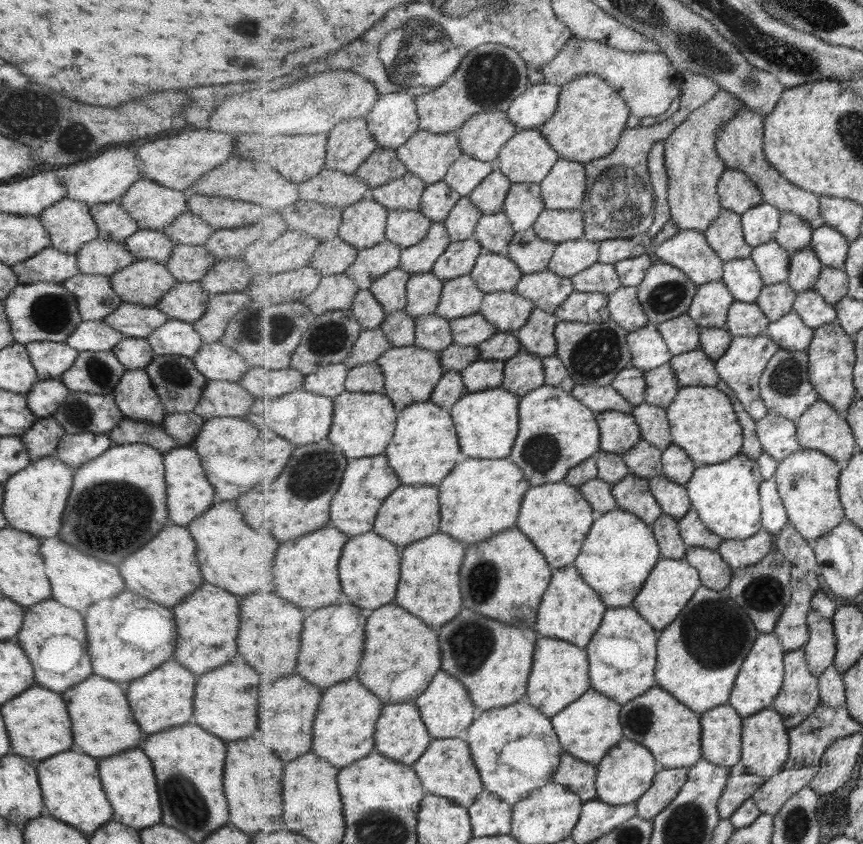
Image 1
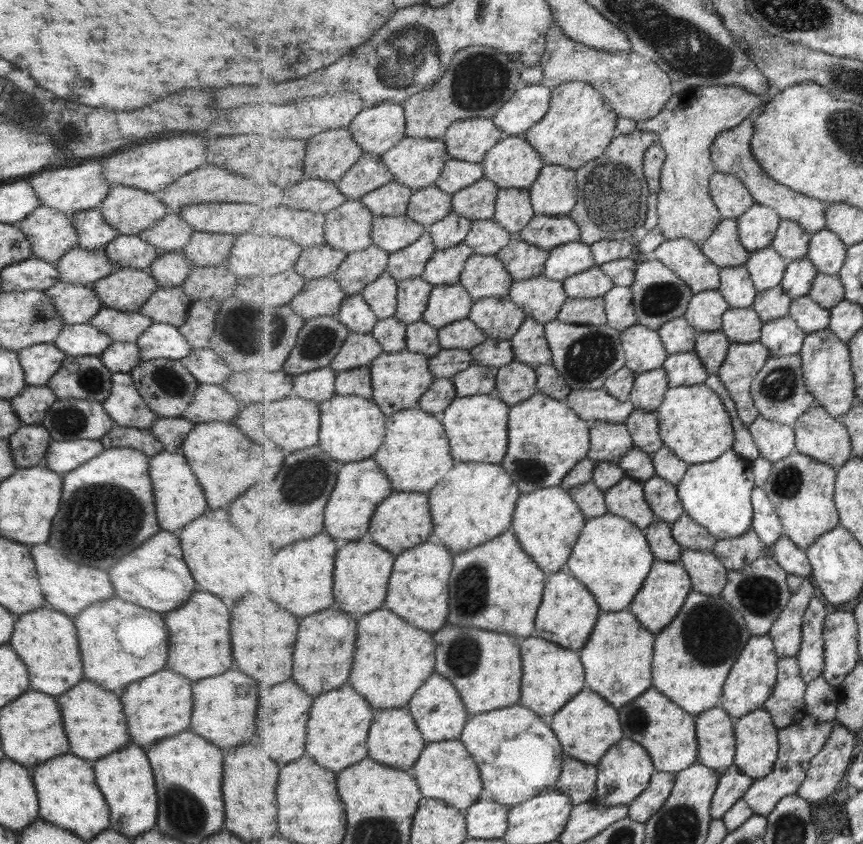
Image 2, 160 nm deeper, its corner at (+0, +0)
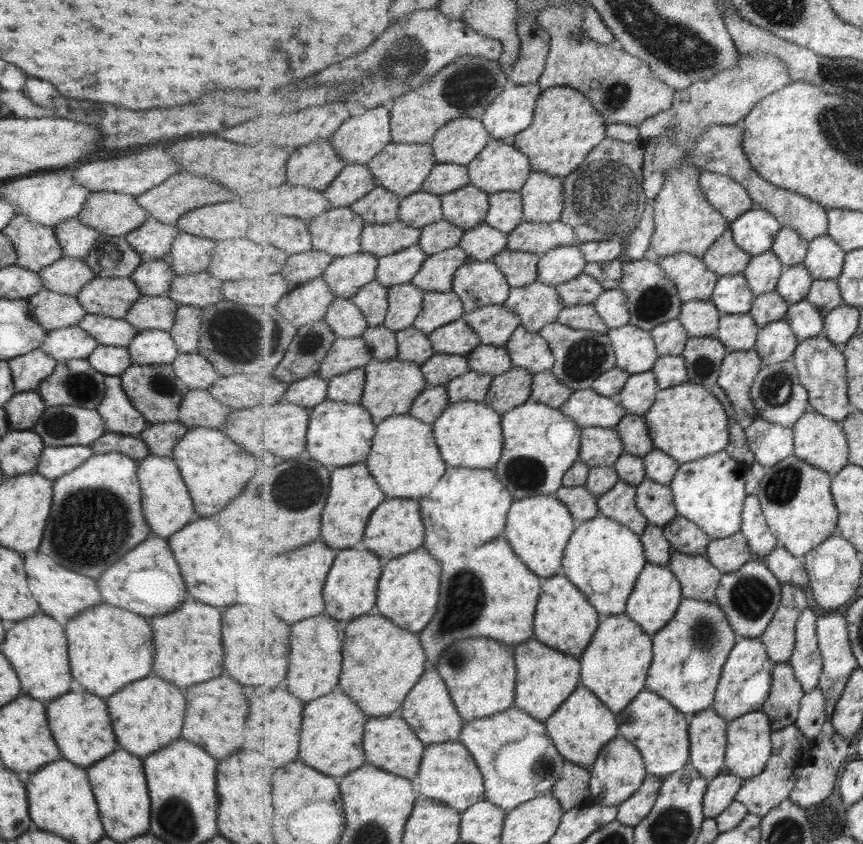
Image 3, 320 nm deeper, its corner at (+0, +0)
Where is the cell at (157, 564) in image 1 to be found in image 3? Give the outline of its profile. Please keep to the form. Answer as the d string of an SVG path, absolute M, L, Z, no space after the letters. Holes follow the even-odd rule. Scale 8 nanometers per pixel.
M155 536L142 540L139 546L129 550L119 562L109 566L95 582L103 603L117 606L121 610L131 610L133 614L147 620L151 616L177 610L175 604L181 604L183 594L186 594L185 583L179 576L178 564L175 564L167 541Z

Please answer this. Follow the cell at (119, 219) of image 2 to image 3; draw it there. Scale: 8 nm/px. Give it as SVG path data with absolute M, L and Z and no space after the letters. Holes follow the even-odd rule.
M91 192L76 214L81 224L99 234L122 237L147 219L145 209L135 204L135 196L124 193Z

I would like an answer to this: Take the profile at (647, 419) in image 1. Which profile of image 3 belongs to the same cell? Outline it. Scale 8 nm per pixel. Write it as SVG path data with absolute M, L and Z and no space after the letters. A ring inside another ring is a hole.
M628 413L615 429L621 434L622 442L629 454L644 457L655 448L644 415Z

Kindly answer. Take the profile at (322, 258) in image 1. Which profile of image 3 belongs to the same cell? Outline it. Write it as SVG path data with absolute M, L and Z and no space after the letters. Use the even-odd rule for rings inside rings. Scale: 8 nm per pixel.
M315 249L306 253L290 255L282 274L289 282L290 290L293 291L296 287L323 276L325 269L335 258L332 254Z

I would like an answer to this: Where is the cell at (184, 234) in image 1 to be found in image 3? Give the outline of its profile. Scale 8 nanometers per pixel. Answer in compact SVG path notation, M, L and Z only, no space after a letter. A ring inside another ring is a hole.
M149 217L122 237L144 263L166 258L171 242L178 232L176 225L161 224L158 220Z

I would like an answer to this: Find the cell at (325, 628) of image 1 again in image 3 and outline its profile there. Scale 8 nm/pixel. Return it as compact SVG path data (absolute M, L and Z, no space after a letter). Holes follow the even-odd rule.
M327 614L317 618L307 618L303 622L293 624L291 628L291 674L287 674L289 690L303 698L305 702L324 697L333 692L340 684L343 668L343 644L345 644L345 626L347 621L341 621Z

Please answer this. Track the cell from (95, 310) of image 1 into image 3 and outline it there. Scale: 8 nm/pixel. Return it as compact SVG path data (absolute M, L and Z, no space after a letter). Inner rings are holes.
M43 288L27 297L26 301L30 318L33 318L44 332L77 325L86 313L74 296L57 294Z

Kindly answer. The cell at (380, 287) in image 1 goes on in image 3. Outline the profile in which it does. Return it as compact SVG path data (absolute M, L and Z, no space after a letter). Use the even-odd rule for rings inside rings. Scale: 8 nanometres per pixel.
M378 280L369 282L351 299L366 315L370 327L384 325L390 309L388 286Z

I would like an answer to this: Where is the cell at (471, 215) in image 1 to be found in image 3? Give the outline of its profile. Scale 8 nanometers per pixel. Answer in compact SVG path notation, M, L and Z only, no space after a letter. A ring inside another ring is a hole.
M444 218L422 228L420 241L421 250L433 255L460 246L466 230L455 226Z

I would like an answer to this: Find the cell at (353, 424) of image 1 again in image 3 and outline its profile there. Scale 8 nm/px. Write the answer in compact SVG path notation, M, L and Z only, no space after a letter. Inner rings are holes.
M327 399L310 411L307 450L325 466L344 467L365 462L374 444L377 425L369 410L361 403Z

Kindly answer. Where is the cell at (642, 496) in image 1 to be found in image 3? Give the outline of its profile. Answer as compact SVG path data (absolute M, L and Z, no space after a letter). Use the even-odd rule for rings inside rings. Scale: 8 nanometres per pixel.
M620 480L613 489L598 497L600 516L615 519L637 535L643 535L650 520L639 510L637 496L636 486Z

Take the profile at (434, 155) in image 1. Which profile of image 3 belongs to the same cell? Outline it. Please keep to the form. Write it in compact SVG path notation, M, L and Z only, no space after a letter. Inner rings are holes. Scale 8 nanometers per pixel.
M391 142L381 153L373 157L373 160L370 160L367 165L375 177L377 177L379 185L401 197L407 197L422 191L423 184L431 176L431 171L437 164L434 146L431 143L411 144Z

